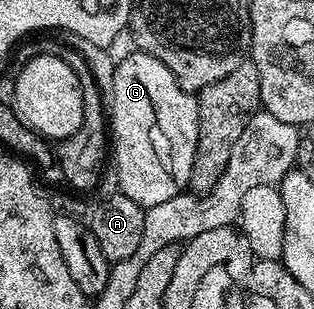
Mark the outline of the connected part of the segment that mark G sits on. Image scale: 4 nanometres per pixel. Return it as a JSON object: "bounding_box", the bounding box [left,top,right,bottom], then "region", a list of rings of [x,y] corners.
{"bounding_box":[109,50,198,208],"region":[[[131,50],[124,60],[115,65],[113,90],[109,93],[109,144],[113,149],[115,176],[119,179],[118,191],[137,202],[142,208],[157,206],[157,202],[169,202],[169,198],[181,195],[190,182],[198,142],[198,102],[173,78],[169,66],[147,52]]]}

